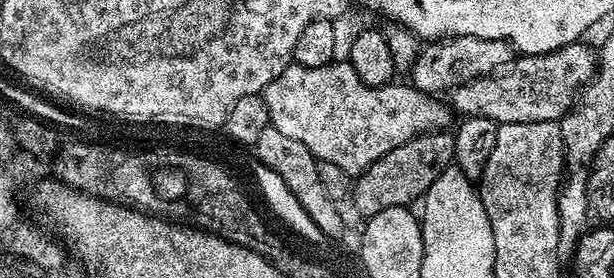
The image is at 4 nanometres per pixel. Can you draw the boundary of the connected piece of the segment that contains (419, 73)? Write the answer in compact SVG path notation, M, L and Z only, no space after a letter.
M445 36L424 43L416 56L416 61L409 73L409 80L414 87L428 94L450 93L465 82L473 82L482 76L492 75L511 63L512 45L506 40L486 40L472 36Z

